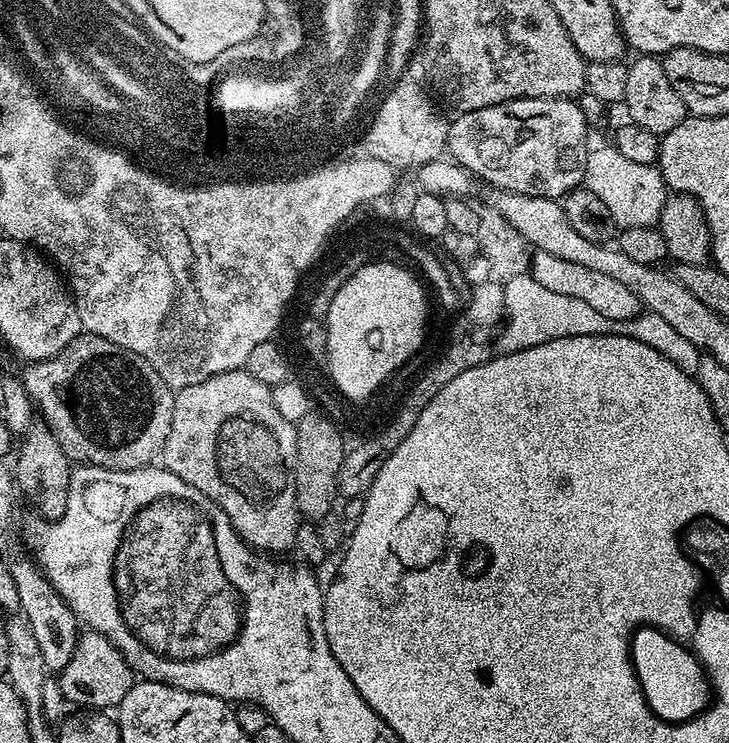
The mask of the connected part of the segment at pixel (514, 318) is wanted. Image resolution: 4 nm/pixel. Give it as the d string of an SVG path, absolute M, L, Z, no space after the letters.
M530 274L512 276L503 281L504 308L500 337L494 341L497 353L517 352L530 346L538 346L542 342L554 342L554 338L567 336L625 336L638 338L638 342L646 342L646 346L654 346L658 354L670 358L678 370L691 376L696 375L702 359L701 349L694 346L687 338L682 338L674 326L669 326L658 314L644 310L633 320L611 320L602 318L598 310L593 310L587 302L578 298L570 298L570 294L554 294L554 290L546 290L546 286L534 282Z

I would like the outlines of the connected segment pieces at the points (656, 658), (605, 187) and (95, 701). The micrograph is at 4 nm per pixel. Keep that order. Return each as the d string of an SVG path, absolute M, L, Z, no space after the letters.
M643 627L632 633L632 668L652 713L662 720L679 722L704 711L710 703L710 685L700 661L683 644L660 632Z
M610 144L600 148L593 147L589 151L584 167L583 185L592 193L598 194L602 202L609 207L617 227L621 229L657 225L662 206L668 197L668 187L659 167L629 161Z
M81 631L74 646L74 658L56 676L67 703L84 710L112 710L126 698L134 683L132 667L126 658L101 632Z

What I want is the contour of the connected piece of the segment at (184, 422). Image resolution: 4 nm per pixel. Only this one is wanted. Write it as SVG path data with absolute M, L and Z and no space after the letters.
M235 368L229 372L214 374L194 386L186 386L175 393L174 418L170 422L170 434L164 443L162 464L163 467L169 468L174 474L178 474L178 478L182 478L182 482L190 482L190 486L194 486L194 490L206 494L213 500L230 518L230 522L241 540L253 550L261 554L284 554L287 553L284 551L288 547L291 549L295 545L296 528L299 527L302 521L300 513L297 512L296 486L294 483L294 473L296 470L295 436L296 425L286 422L286 418L282 418L282 414L278 414L278 406L274 406L271 387L258 382L258 378L251 376L244 368Z

